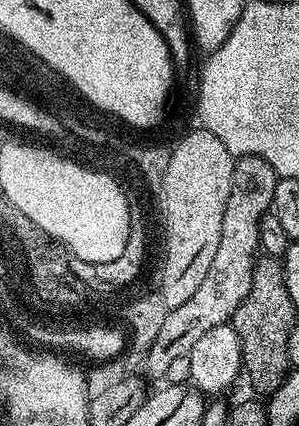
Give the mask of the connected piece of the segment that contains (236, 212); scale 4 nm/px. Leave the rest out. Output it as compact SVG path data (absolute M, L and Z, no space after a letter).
M243 155L235 162L232 173L232 189L228 197L228 205L224 205L224 225L220 229L220 245L216 248L216 257L212 260L212 266L208 269L204 282L196 288L196 293L192 293L192 297L188 297L188 301L184 301L184 305L167 310L160 333L152 341L152 349L146 354L144 371L147 371L152 378L161 380L168 371L168 365L176 357L189 355L192 345L196 345L196 341L200 341L200 337L204 337L204 333L208 333L208 329L221 323L230 323L236 309L240 309L240 301L244 301L244 297L248 297L248 289L252 289L252 273L256 256L260 251L258 241L260 221L274 207L274 194L279 178L280 176L272 169L272 165L268 165L268 161L255 155Z

